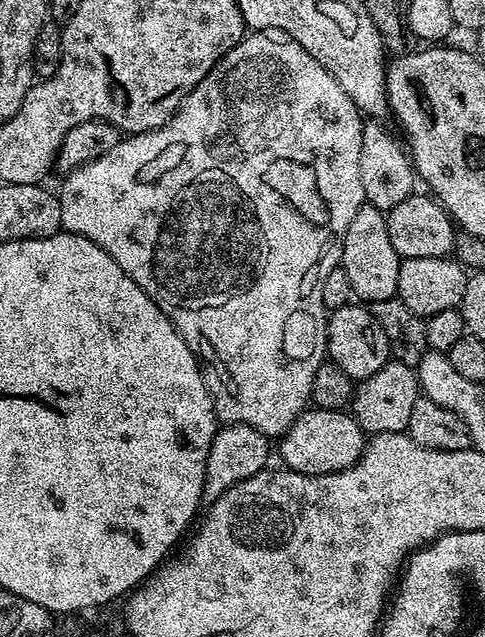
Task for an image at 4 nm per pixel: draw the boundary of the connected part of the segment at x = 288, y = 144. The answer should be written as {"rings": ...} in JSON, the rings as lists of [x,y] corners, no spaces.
{"rings":[[[248,35],[241,39],[226,56],[220,58],[214,68],[188,92],[186,100],[182,102],[179,109],[176,110],[176,114],[166,124],[159,125],[158,128],[152,129],[148,133],[125,136],[113,149],[106,151],[106,155],[102,155],[67,174],[63,178],[64,186],[58,189],[62,219],[64,220],[63,228],[69,233],[77,233],[79,237],[90,239],[98,247],[102,247],[102,251],[109,253],[118,263],[118,267],[122,267],[122,271],[126,271],[126,275],[130,275],[130,279],[134,279],[134,283],[138,283],[138,287],[142,287],[142,291],[146,291],[146,295],[150,295],[150,299],[154,299],[158,308],[172,320],[172,326],[184,336],[185,343],[198,354],[199,360],[206,370],[207,380],[210,382],[210,396],[214,402],[217,418],[224,423],[253,425],[255,429],[272,439],[283,435],[292,426],[292,422],[305,412],[312,395],[314,375],[318,371],[318,367],[325,364],[328,352],[328,317],[322,303],[322,283],[326,279],[326,275],[330,275],[330,271],[341,264],[344,256],[344,236],[350,227],[350,219],[354,219],[360,206],[365,204],[362,183],[358,175],[358,155],[362,147],[364,121],[359,116],[352,117],[352,113],[354,114],[354,106],[350,95],[346,95],[342,91],[342,87],[330,76],[328,69],[322,67],[322,63],[318,63],[318,59],[309,55],[302,46],[297,45],[291,39],[281,39],[276,35]]]}

